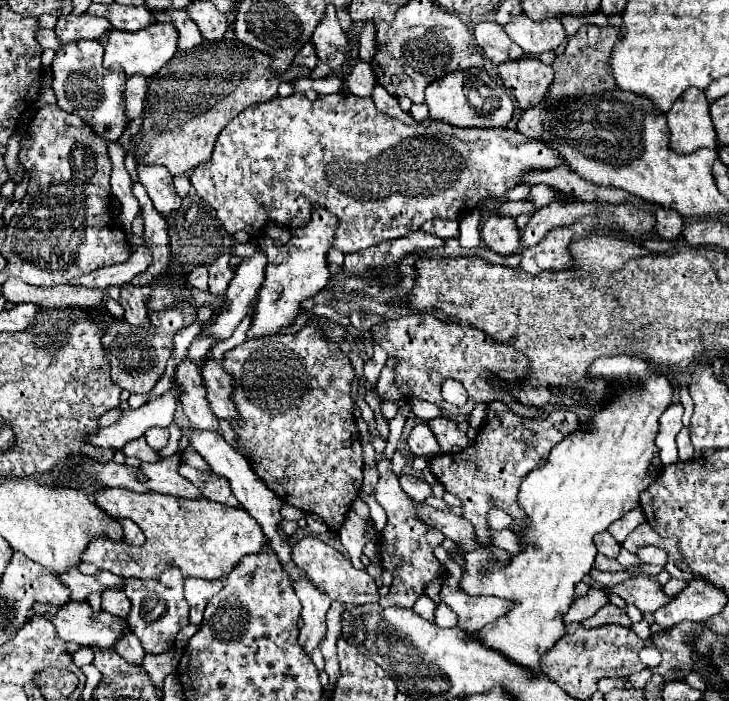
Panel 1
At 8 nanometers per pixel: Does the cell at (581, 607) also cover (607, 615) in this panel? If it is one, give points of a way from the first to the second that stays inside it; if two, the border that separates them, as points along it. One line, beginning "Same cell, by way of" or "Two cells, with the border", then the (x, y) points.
Two cells, with the border (584, 623), (587, 619), (594, 616), (598, 610), (605, 607), (609, 601)

